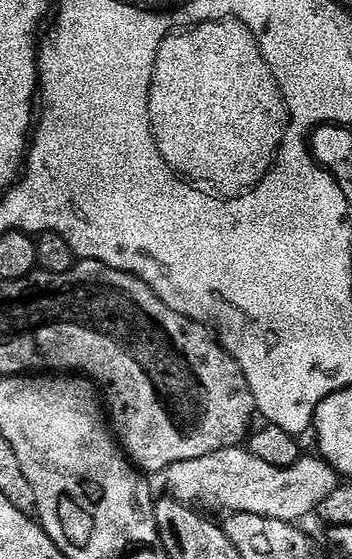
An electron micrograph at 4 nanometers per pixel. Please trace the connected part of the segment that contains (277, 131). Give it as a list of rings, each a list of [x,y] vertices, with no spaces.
[[[235,17],[229,18],[227,21],[198,23],[195,27],[181,29],[167,35],[162,41],[160,52],[156,54],[156,64],[152,74],[150,121],[152,122],[152,132],[156,138],[158,149],[164,160],[172,166],[172,170],[184,182],[189,183],[199,195],[205,195],[217,201],[239,199],[240,196],[248,194],[253,187],[258,186],[263,181],[264,176],[272,170],[272,164],[276,161],[276,154],[280,152],[280,143],[290,127],[288,106],[282,97],[282,89],[278,85],[270,65],[266,65],[266,57],[262,57],[262,49],[256,38],[252,36],[252,30]]]

